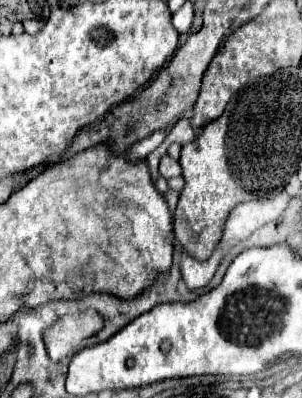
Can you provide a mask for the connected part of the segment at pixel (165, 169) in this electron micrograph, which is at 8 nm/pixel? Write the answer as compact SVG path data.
M168 153L160 159L160 175L164 179L170 179L170 177L178 177L182 175L182 169L180 169L180 163L176 159L172 159Z

